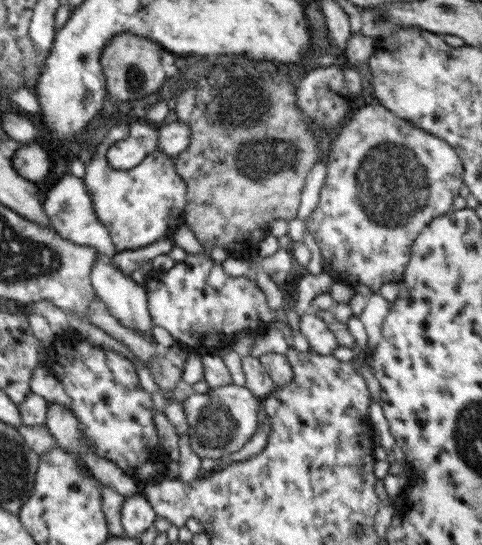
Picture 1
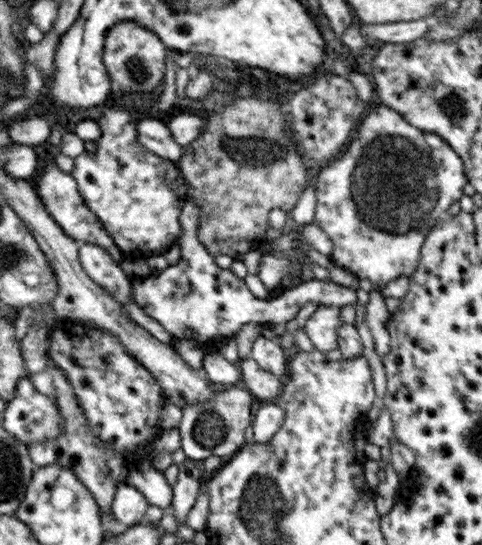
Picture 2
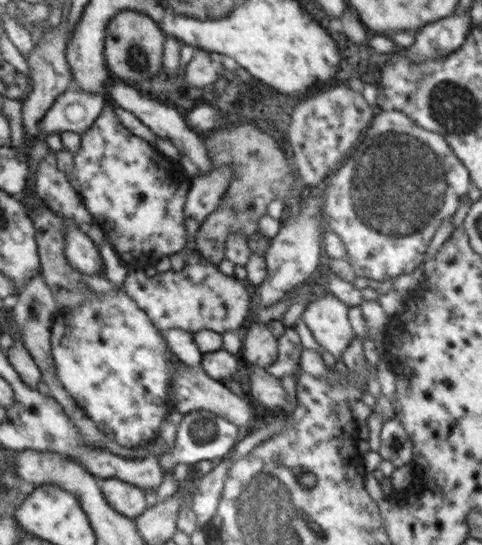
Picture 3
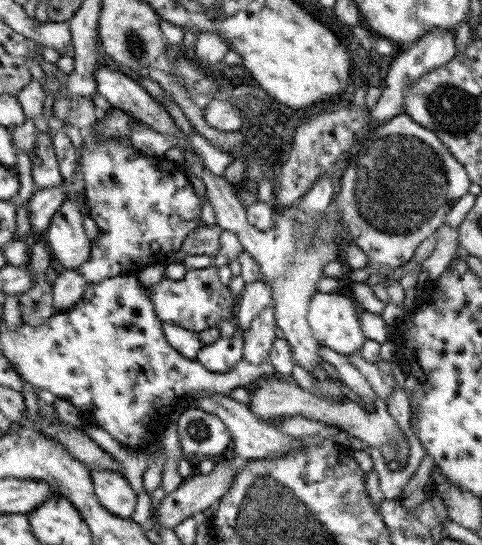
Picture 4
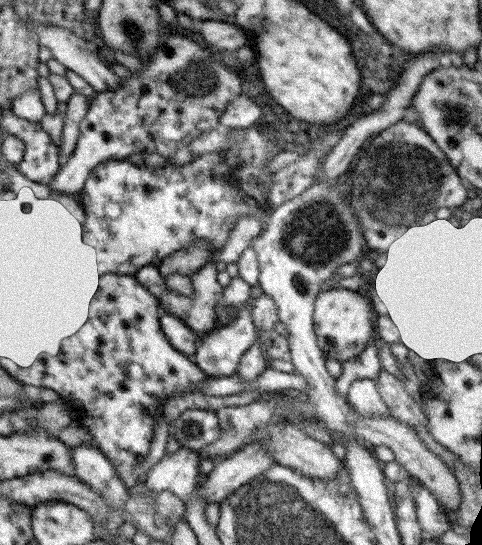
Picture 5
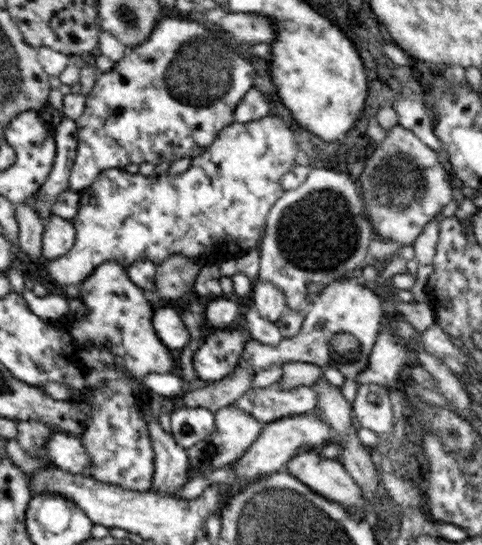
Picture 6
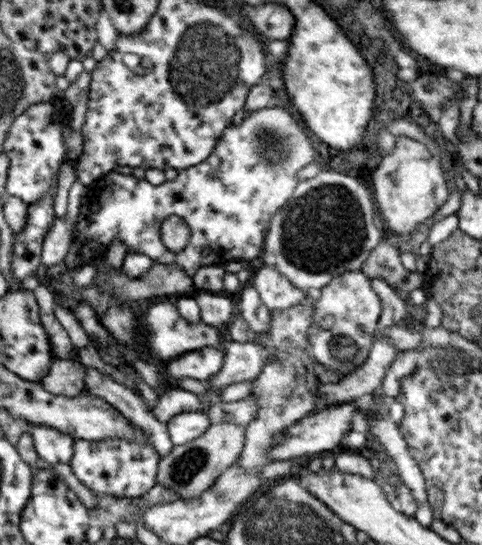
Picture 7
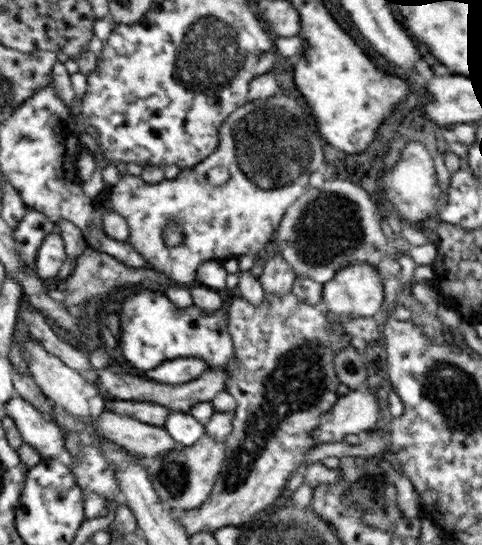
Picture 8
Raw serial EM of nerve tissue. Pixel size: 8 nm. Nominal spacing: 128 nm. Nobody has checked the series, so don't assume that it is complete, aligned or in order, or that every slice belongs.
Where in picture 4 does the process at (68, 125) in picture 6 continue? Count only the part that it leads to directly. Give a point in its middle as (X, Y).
(85, 38)

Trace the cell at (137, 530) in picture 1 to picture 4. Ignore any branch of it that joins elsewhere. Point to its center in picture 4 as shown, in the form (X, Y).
(114, 491)

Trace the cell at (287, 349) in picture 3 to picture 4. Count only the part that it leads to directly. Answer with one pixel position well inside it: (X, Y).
(109, 355)

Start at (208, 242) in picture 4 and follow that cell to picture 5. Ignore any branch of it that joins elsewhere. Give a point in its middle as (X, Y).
(187, 262)

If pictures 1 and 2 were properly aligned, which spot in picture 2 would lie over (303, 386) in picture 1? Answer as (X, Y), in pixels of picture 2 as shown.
(303, 386)

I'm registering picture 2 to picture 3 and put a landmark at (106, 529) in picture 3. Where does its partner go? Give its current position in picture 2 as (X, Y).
(106, 529)

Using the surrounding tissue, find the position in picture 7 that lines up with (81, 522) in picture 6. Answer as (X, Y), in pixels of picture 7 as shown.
(81, 522)

